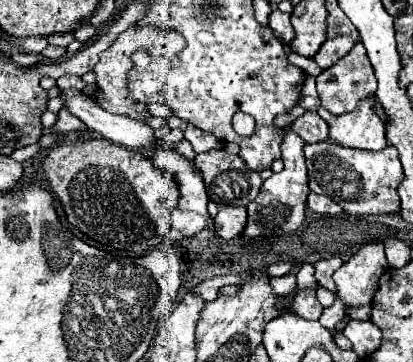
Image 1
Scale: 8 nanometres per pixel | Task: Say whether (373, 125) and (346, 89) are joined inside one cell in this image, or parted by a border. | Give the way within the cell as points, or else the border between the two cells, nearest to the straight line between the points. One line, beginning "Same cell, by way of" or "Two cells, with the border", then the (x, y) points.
Two cells, with the border (321, 106), (325, 107), (325, 110), (328, 110), (332, 115), (345, 115), (347, 112), (354, 111), (362, 99), (375, 94)

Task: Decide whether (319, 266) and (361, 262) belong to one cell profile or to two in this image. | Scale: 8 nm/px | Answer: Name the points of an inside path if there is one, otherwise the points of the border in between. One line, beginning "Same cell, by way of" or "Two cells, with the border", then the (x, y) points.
Two cells, with the border (335, 294), (337, 293), (337, 285), (334, 281), (333, 276), (334, 273), (343, 265), (343, 262)

